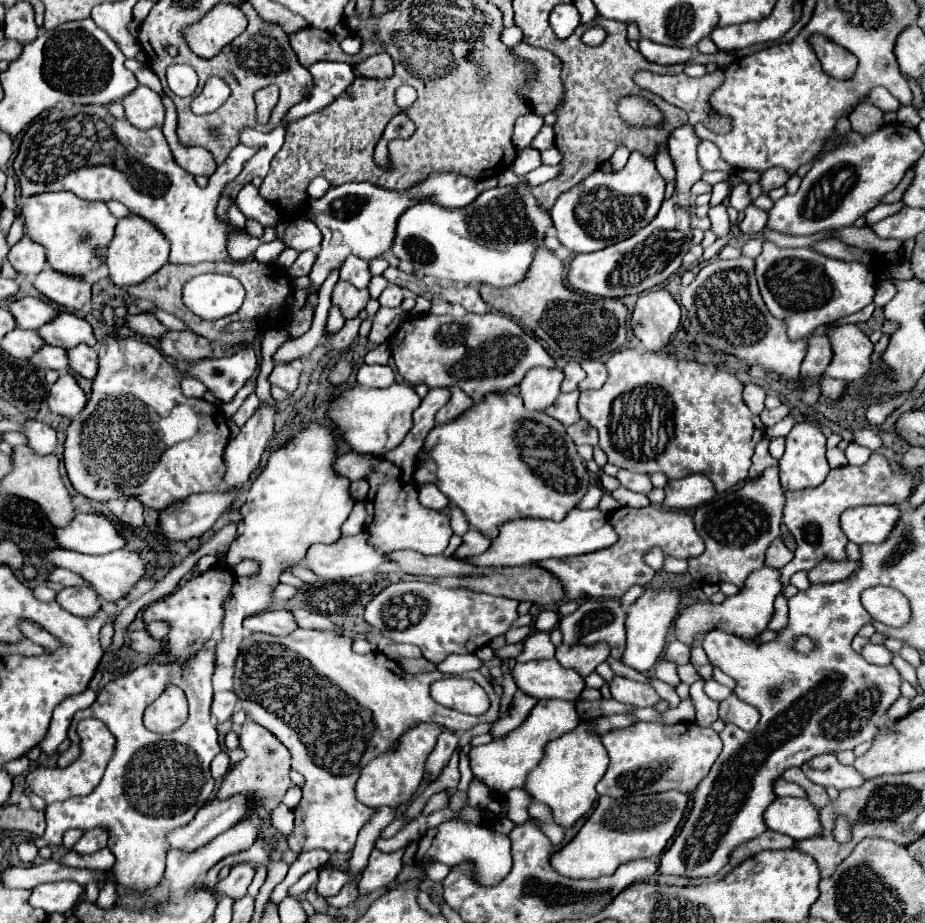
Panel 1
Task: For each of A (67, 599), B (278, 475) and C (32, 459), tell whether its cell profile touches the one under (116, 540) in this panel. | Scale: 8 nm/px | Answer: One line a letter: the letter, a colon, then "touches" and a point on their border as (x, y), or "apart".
A: apart
B: apart
C: touches (67, 525)

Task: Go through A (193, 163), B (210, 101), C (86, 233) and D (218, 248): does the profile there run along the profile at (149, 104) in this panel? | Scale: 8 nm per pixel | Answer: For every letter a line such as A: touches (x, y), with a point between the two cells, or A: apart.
A: touches (165, 112)
B: apart
C: apart
D: touches (143, 129)

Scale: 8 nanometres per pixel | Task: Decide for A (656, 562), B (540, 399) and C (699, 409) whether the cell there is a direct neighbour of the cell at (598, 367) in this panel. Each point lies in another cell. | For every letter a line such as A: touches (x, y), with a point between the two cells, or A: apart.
A: apart
B: apart
C: touches (605, 379)

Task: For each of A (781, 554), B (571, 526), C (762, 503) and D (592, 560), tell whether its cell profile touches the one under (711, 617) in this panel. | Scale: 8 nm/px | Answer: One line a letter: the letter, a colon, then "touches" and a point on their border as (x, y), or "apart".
A: touches (772, 567)
B: apart
C: touches (750, 574)
D: apart

